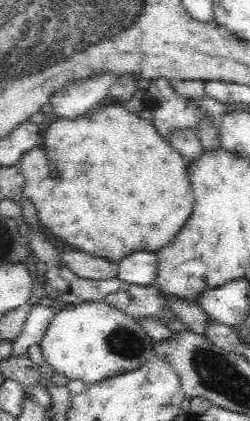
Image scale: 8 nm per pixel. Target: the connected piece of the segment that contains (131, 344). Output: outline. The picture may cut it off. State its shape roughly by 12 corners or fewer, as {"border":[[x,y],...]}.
{"border":[[105,301],[60,307],[38,342],[87,387],[144,365],[154,340]]}

